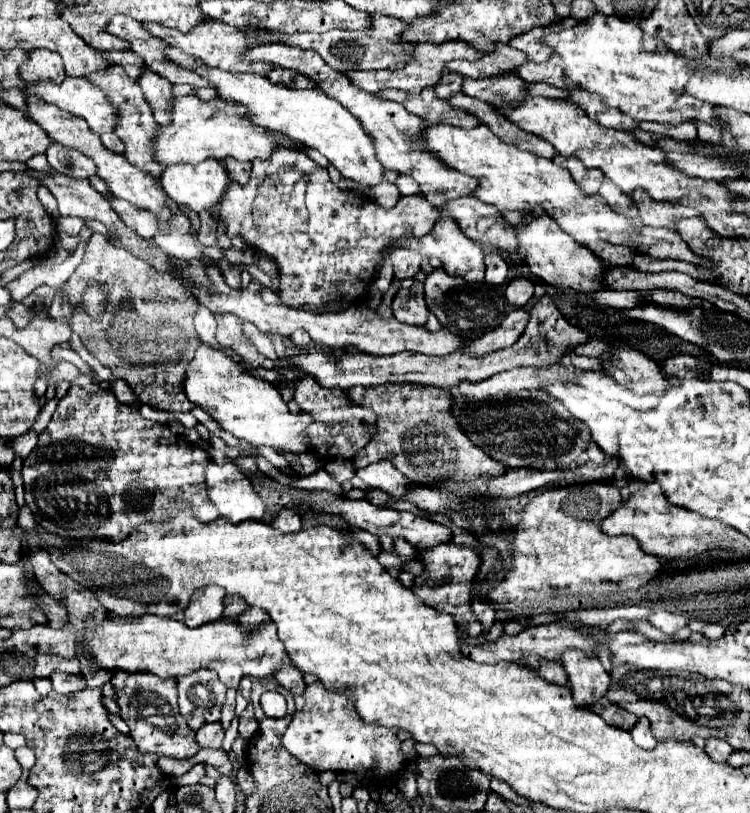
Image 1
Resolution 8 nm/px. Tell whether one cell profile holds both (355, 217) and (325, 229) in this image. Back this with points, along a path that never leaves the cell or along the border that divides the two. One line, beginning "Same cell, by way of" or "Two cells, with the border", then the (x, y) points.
Same cell, by way of (337, 227)

